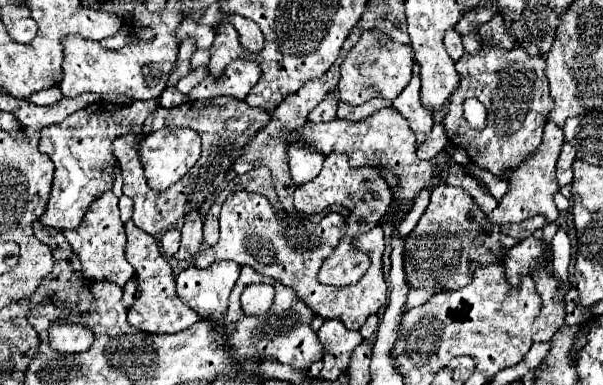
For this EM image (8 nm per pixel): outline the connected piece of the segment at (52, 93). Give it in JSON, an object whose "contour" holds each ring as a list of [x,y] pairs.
{"contour":[[[55,86],[55,88],[47,88],[47,90],[41,90],[41,92],[35,92],[27,100],[37,104],[37,106],[51,106],[51,104],[61,100],[61,92],[59,92],[59,86]]]}

